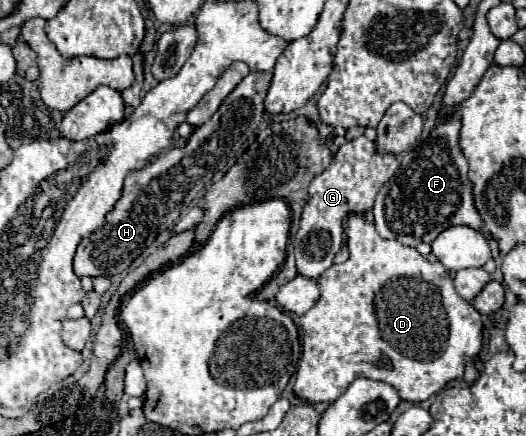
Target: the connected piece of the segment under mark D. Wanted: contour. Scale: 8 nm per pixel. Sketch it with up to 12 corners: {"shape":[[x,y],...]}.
{"shape":[[345,222],[293,392],[423,402],[483,348],[441,262]]}

